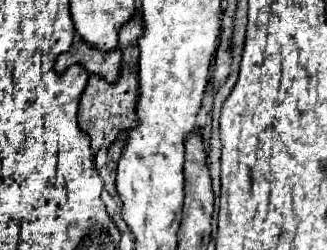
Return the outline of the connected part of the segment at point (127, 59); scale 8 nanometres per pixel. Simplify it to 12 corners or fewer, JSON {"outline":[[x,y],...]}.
{"outline":[[142,16],[120,28],[116,82],[90,74],[78,124],[92,152],[136,124]]}

